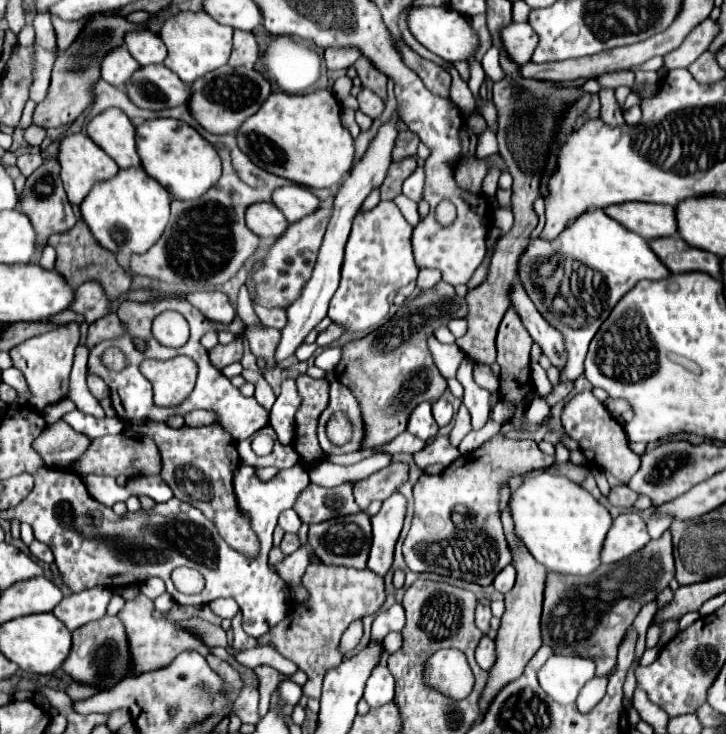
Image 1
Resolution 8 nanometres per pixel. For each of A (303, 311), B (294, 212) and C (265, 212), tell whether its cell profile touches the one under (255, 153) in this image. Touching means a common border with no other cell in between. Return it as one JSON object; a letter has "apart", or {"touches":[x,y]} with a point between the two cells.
{"A":{"touches":[346,176]},"B":{"touches":[300,184]},"C":"apart"}

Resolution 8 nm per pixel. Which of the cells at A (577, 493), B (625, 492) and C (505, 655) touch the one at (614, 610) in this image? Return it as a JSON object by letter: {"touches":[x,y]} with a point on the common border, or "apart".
{"A":{"touches":[574,574]},"B":"apart","C":{"touches":[542,608]}}

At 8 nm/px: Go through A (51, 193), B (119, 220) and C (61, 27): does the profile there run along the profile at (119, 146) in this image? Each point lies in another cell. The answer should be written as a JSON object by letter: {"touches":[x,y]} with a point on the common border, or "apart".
{"A":"apart","B":{"touches":[131,167]},"C":"apart"}

